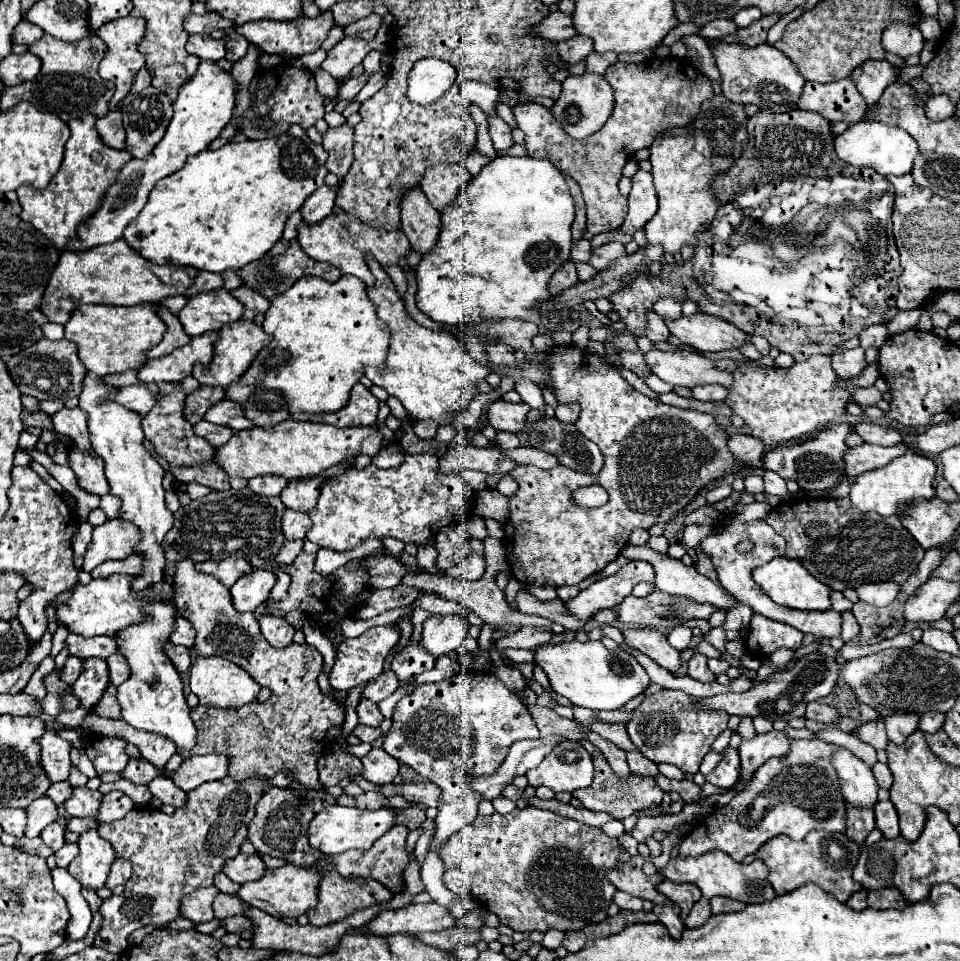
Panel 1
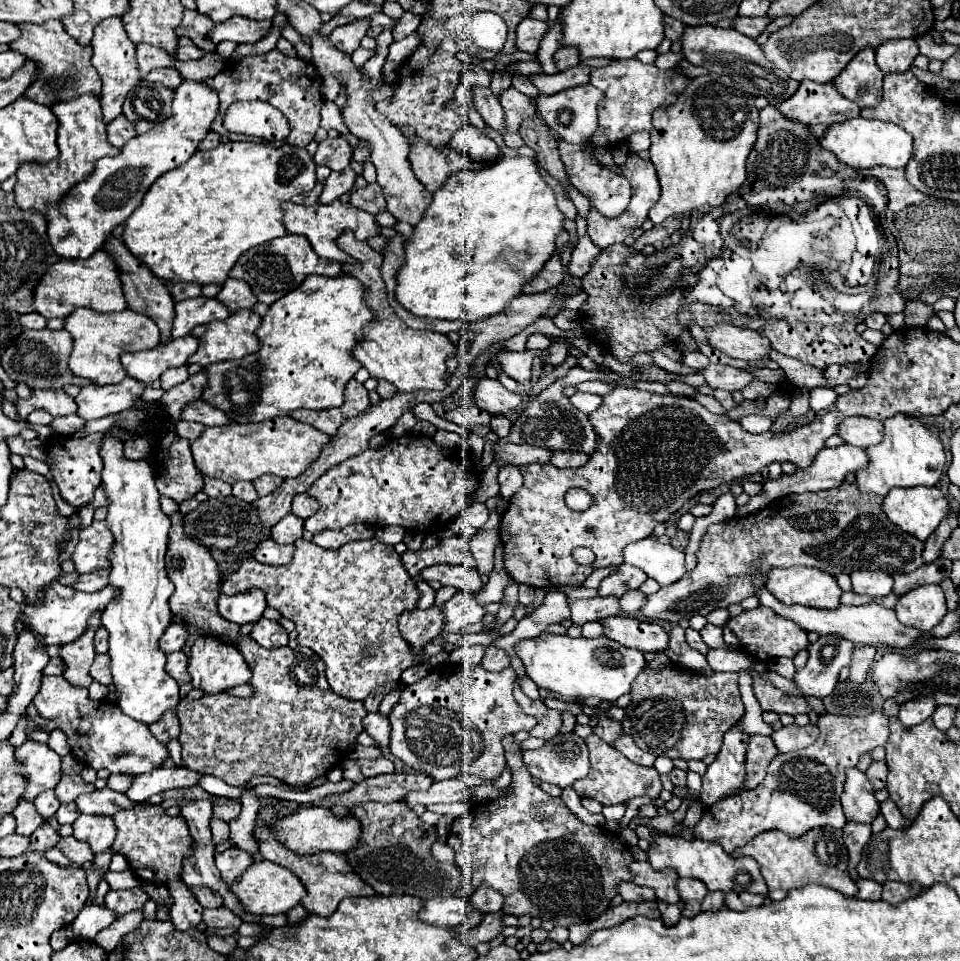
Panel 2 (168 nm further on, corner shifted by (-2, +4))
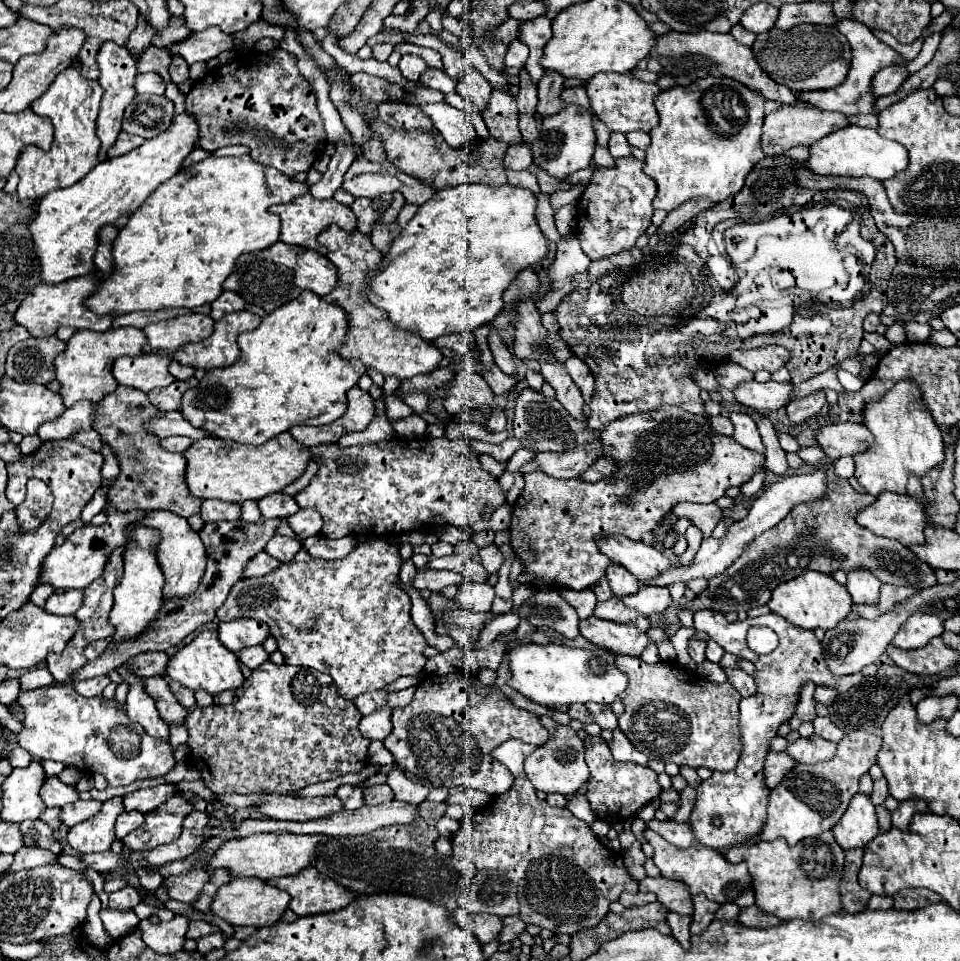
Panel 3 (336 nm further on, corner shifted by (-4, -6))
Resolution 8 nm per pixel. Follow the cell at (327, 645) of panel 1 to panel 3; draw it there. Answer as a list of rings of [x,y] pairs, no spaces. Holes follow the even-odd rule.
[[[382,707],[360,721],[360,733],[370,741],[384,741],[392,731],[390,707]]]

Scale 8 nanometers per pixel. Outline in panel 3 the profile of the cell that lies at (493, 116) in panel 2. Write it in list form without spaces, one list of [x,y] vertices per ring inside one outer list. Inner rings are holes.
[[[472,67],[466,77],[458,83],[458,91],[462,93],[462,97],[466,97],[470,103],[474,103],[480,111],[484,111],[484,107],[488,105],[490,93],[492,93],[492,85]]]

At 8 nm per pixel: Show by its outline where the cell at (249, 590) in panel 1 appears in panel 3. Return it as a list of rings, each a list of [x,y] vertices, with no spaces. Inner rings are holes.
[[[234,619],[228,623],[218,623],[220,641],[234,653],[240,653],[244,647],[260,645],[270,635],[268,625],[254,619]]]

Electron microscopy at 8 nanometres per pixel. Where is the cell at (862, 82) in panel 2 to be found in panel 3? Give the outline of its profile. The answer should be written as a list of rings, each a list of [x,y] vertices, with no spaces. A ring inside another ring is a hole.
[[[838,19],[836,29],[842,31],[842,35],[850,37],[850,45],[852,45],[852,63],[850,63],[850,71],[848,77],[844,79],[844,83],[840,83],[838,87],[826,89],[826,91],[812,91],[812,93],[800,93],[800,99],[824,109],[824,111],[840,111],[844,115],[860,115],[860,113],[876,113],[876,95],[872,95],[872,79],[874,73],[892,65],[892,63],[902,63],[904,59],[886,43],[882,43],[880,39],[874,37],[874,33],[854,21],[854,19]]]

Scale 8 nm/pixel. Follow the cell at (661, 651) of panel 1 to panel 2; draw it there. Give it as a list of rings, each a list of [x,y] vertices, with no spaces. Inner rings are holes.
[[[606,617],[600,619],[604,635],[624,647],[640,651],[666,651],[668,633],[654,621],[640,621],[634,617]]]

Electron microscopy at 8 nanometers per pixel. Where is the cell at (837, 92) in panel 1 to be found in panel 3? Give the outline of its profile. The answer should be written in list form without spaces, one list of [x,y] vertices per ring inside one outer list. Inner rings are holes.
[[[798,101],[790,107],[780,107],[772,113],[768,113],[764,117],[764,133],[762,133],[762,149],[766,155],[772,155],[772,153],[782,153],[782,151],[788,151],[790,147],[796,147],[796,145],[812,145],[816,143],[818,139],[838,131],[838,129],[844,129],[848,127],[848,117],[844,113],[830,113],[830,111],[820,111],[816,107],[812,107],[810,103],[804,103],[804,101]]]

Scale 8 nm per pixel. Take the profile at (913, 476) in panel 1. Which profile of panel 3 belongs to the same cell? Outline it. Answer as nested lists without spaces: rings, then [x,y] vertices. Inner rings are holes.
[[[902,381],[888,391],[878,403],[870,403],[864,409],[864,425],[874,435],[874,445],[856,455],[854,477],[866,489],[866,493],[878,497],[882,491],[906,495],[908,475],[922,479],[930,469],[944,463],[944,441],[932,415],[920,405],[920,391],[916,383]]]

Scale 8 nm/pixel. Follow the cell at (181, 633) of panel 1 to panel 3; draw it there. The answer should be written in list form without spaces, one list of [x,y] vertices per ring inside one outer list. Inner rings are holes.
[[[152,651],[152,653],[140,653],[140,655],[132,657],[130,661],[132,661],[132,669],[140,677],[156,677],[156,675],[166,673],[170,657],[164,651]]]

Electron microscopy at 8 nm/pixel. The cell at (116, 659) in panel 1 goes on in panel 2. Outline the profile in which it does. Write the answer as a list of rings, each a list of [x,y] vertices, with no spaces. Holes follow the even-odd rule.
[[[96,655],[92,667],[90,667],[90,677],[92,681],[98,681],[98,683],[104,683],[104,685],[110,685],[112,683],[112,673],[110,673],[110,665],[108,665],[110,657],[106,655]]]

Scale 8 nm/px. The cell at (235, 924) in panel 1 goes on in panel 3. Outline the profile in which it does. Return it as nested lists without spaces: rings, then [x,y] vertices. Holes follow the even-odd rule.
[[[192,921],[190,929],[188,929],[188,939],[200,939],[200,937],[212,935],[216,931],[220,931],[218,925],[212,925],[208,921]]]

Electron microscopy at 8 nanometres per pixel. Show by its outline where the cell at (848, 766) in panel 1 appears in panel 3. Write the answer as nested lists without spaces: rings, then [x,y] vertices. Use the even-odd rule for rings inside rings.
[[[864,793],[852,797],[852,803],[832,833],[842,849],[864,847],[868,841],[872,841],[878,835],[878,821],[870,797]]]

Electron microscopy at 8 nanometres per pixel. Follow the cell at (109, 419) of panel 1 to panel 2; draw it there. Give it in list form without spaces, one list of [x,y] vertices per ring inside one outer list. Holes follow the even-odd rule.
[[[118,427],[112,429],[110,439],[102,441],[102,459],[104,459],[104,471],[102,471],[102,485],[110,497],[110,505],[108,505],[108,515],[106,515],[106,523],[114,535],[114,545],[110,549],[110,577],[108,577],[108,585],[118,589],[120,595],[116,595],[110,605],[106,605],[106,609],[102,611],[102,625],[108,631],[108,655],[110,655],[110,669],[112,669],[112,677],[114,677],[114,685],[120,691],[120,701],[118,707],[146,723],[152,725],[154,721],[160,719],[160,715],[170,709],[176,707],[180,697],[178,697],[178,683],[174,679],[170,679],[170,675],[164,671],[166,665],[166,655],[158,649],[158,639],[162,637],[164,629],[170,625],[170,605],[168,605],[168,597],[174,591],[172,581],[166,575],[164,569],[164,555],[166,555],[166,545],[168,545],[168,529],[170,529],[170,519],[162,513],[160,509],[160,493],[154,485],[154,469],[148,461],[128,461],[122,457],[122,441],[116,439],[116,435],[120,433]]]

